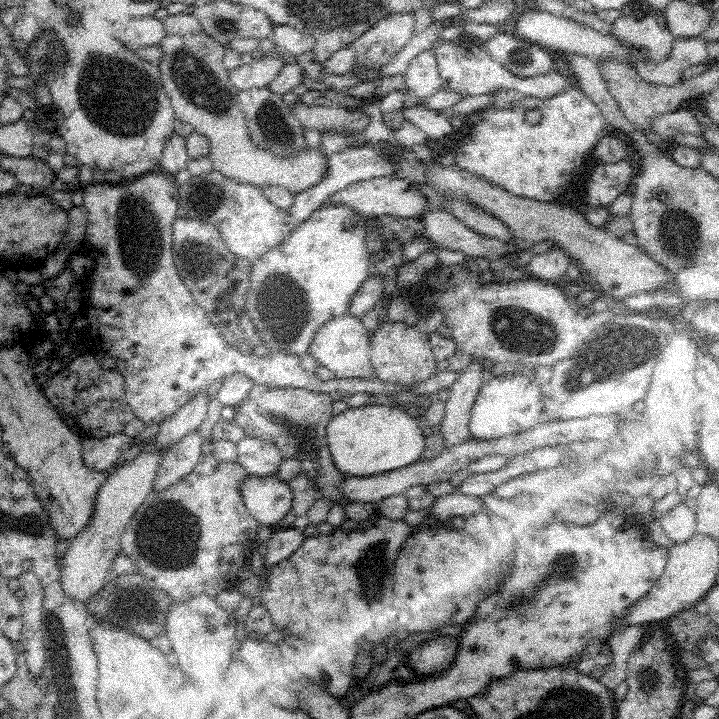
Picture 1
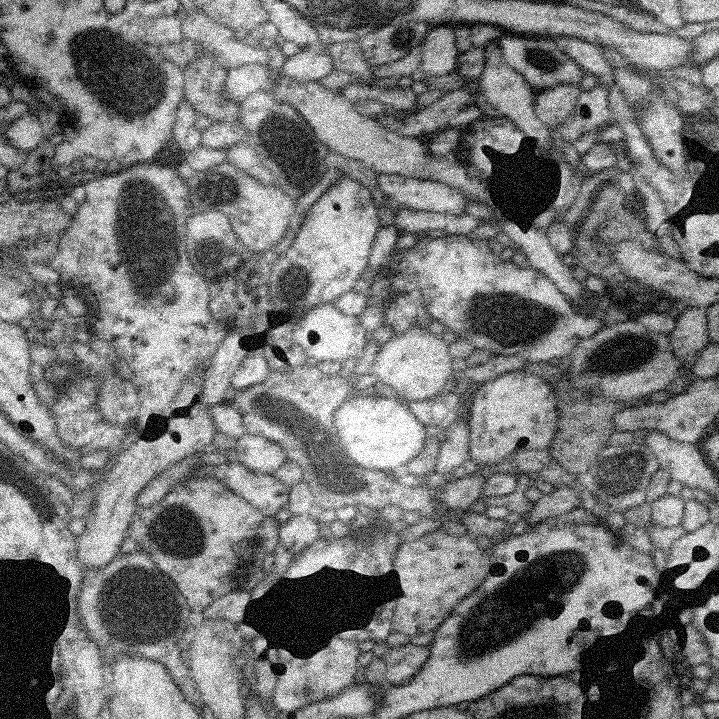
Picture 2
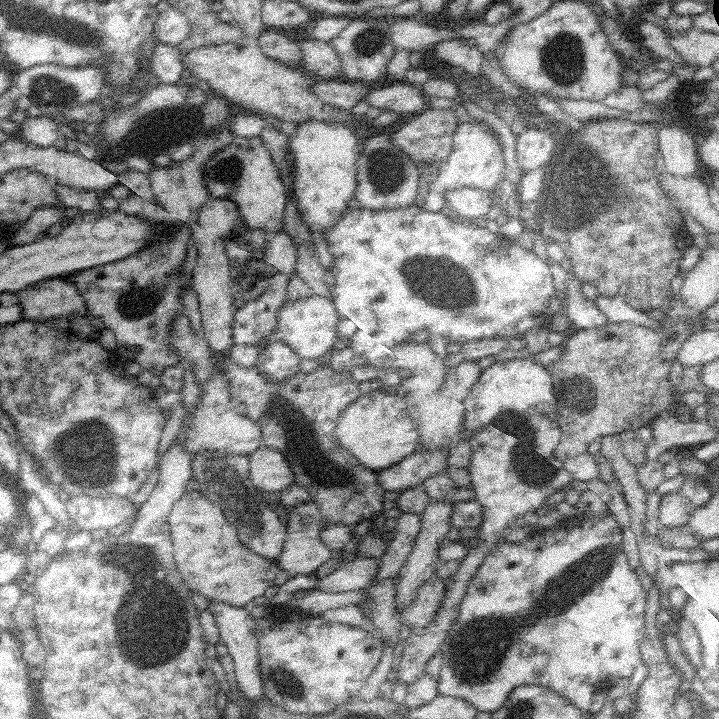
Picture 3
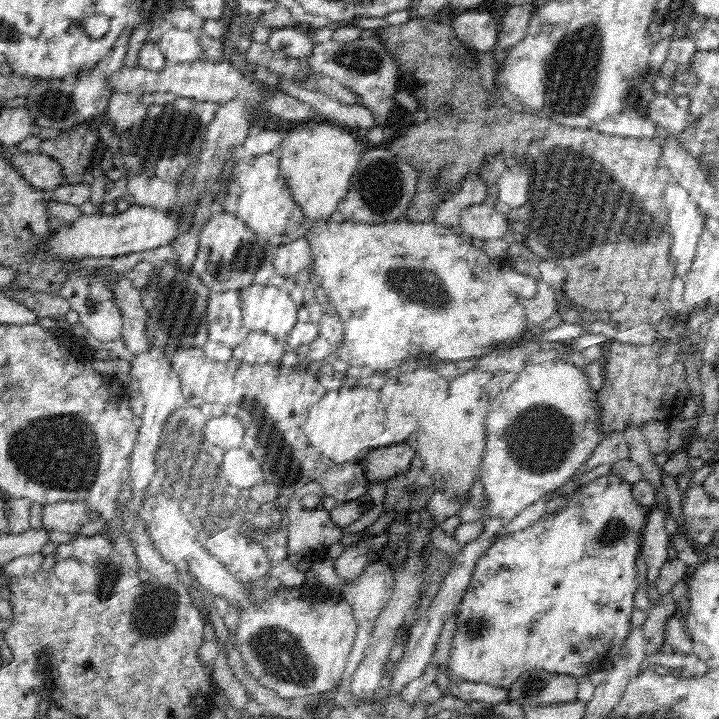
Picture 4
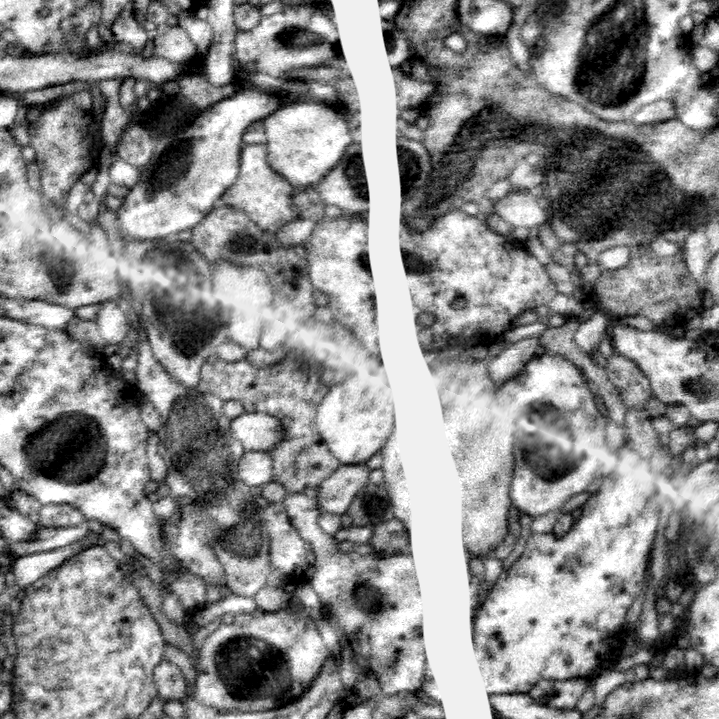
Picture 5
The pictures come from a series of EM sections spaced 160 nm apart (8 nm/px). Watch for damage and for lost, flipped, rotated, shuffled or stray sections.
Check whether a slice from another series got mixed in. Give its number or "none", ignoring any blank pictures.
none

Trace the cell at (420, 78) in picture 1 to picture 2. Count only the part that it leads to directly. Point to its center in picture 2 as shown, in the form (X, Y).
(440, 57)

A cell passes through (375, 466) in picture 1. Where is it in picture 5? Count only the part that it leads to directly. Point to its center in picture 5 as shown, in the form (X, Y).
(356, 420)

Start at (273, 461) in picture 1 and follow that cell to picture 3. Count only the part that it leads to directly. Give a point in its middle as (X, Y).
(270, 472)

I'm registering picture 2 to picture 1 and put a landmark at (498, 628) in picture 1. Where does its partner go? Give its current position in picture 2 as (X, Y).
(492, 632)

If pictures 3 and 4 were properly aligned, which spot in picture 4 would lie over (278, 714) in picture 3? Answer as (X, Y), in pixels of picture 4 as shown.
(282, 695)

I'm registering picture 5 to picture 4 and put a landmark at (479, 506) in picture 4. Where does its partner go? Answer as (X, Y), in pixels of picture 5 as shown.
(495, 514)

